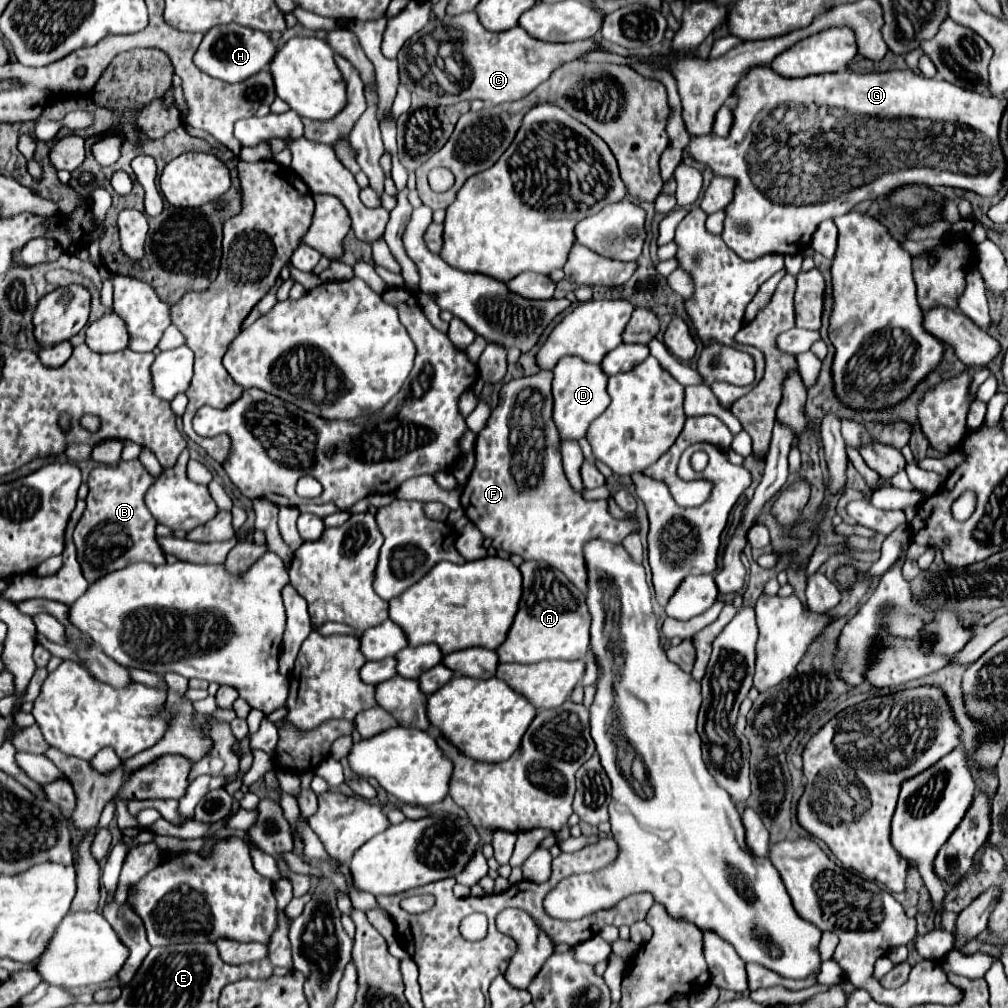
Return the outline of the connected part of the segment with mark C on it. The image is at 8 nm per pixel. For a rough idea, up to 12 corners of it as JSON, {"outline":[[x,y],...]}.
{"outline":[[453,16],[473,80],[443,104],[525,98],[557,66],[607,52],[595,38],[549,44],[521,26],[489,32]]}

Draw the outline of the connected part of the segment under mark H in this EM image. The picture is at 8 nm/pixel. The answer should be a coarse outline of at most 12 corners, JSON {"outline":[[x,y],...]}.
{"outline":[[239,24],[213,26],[193,60],[225,82],[267,70],[277,44]]}

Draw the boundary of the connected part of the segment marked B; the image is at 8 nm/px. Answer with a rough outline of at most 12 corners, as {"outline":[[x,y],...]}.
{"outline":[[139,460],[97,466],[73,532],[87,582],[165,564]]}

